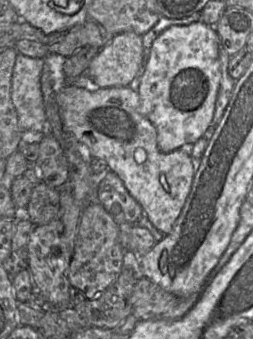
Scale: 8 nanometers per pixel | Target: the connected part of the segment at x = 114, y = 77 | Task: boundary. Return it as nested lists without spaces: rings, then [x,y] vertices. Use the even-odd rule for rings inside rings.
[[[132,31],[123,32],[101,48],[86,72],[92,83],[99,88],[125,87],[135,83],[144,68],[142,36]]]

